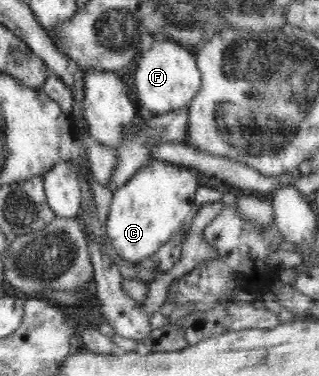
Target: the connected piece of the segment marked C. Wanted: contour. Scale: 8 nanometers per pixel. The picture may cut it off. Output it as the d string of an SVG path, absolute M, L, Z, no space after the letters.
M153 159L113 192L106 233L122 260L130 264L151 257L175 232L194 217L197 173Z

